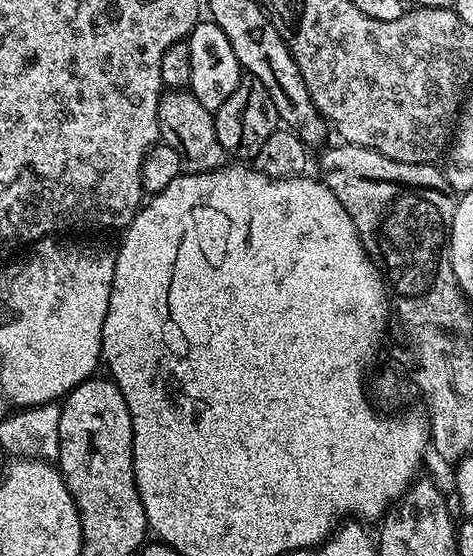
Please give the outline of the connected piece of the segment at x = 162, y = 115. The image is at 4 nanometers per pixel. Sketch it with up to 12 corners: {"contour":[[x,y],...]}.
{"contour":[[165,89],[160,142],[183,173],[225,165],[213,111],[191,90]]}

